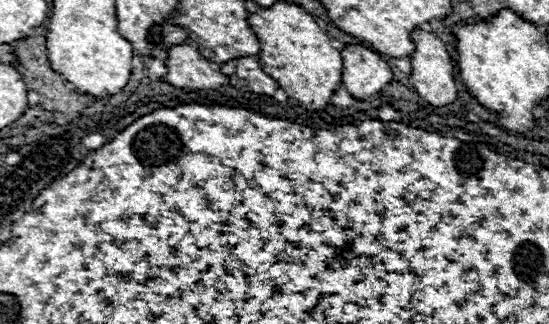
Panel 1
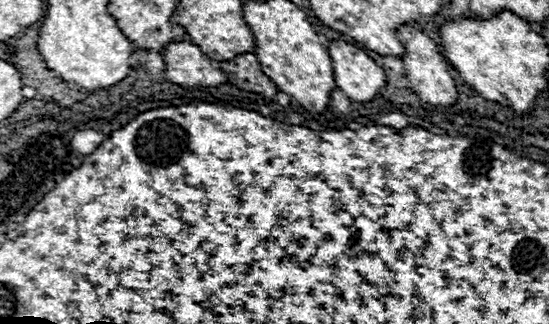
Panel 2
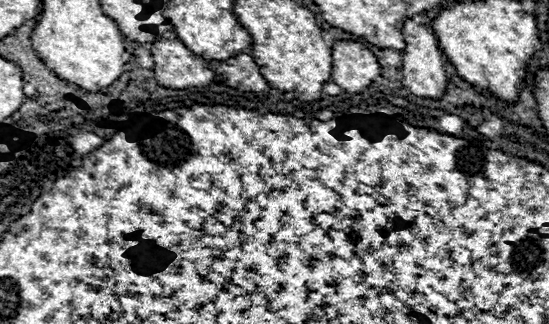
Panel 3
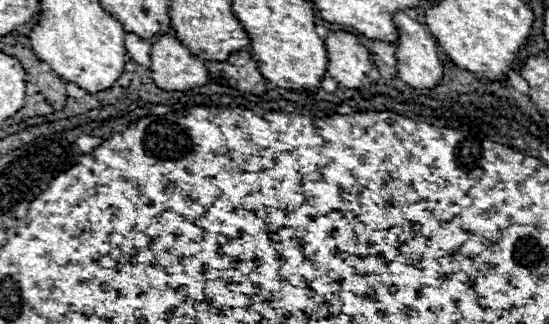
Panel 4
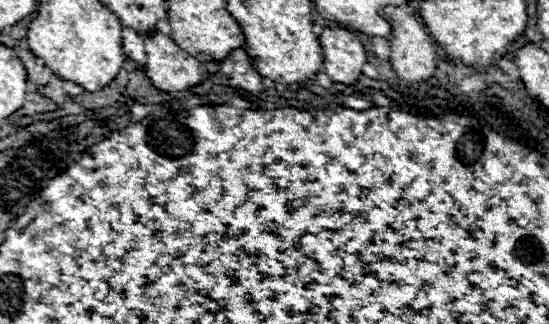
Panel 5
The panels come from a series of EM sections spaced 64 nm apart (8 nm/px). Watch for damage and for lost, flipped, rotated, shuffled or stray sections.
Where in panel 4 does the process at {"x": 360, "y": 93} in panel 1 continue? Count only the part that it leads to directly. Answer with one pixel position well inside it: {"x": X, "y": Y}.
{"x": 349, "y": 61}

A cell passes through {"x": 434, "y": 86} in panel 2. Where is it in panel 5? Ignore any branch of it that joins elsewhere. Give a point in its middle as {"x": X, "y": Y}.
{"x": 414, "y": 58}

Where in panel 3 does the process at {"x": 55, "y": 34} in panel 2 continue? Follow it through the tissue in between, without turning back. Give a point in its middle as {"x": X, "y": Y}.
{"x": 84, "y": 46}

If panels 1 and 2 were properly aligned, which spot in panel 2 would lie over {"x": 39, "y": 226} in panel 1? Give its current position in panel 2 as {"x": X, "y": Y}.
{"x": 41, "y": 228}

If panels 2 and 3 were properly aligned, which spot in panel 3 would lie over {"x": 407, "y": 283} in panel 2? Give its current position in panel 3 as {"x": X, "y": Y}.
{"x": 404, "y": 284}

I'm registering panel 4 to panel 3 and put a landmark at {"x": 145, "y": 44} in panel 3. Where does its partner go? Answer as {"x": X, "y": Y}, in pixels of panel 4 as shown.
{"x": 149, "y": 46}

